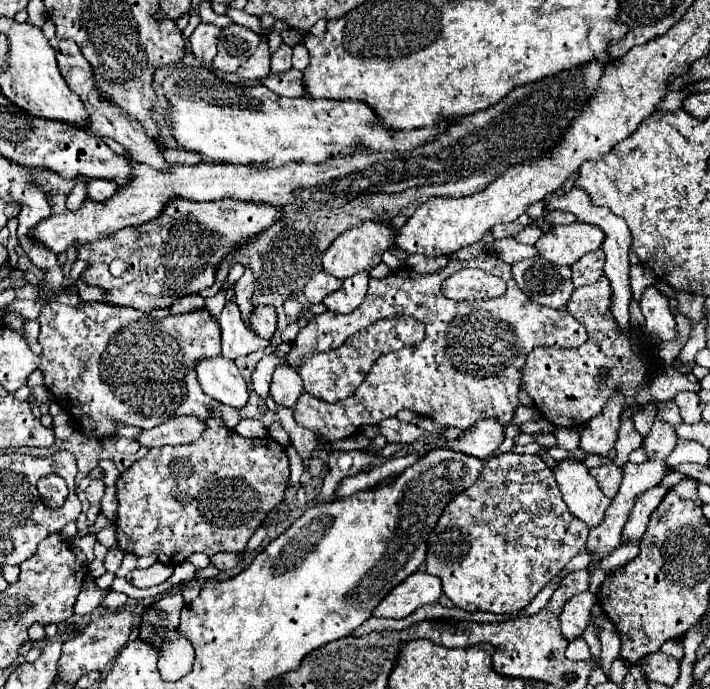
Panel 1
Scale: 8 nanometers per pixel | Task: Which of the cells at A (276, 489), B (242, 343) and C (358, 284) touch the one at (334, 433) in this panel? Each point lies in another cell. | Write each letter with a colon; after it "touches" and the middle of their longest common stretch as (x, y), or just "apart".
A: apart
B: apart
C: touches (357, 307)

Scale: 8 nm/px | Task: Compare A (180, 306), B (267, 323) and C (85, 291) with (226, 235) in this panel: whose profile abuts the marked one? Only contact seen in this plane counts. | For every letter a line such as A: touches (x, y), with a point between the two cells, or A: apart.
A: touches (182, 296)
B: apart
C: touches (95, 285)

